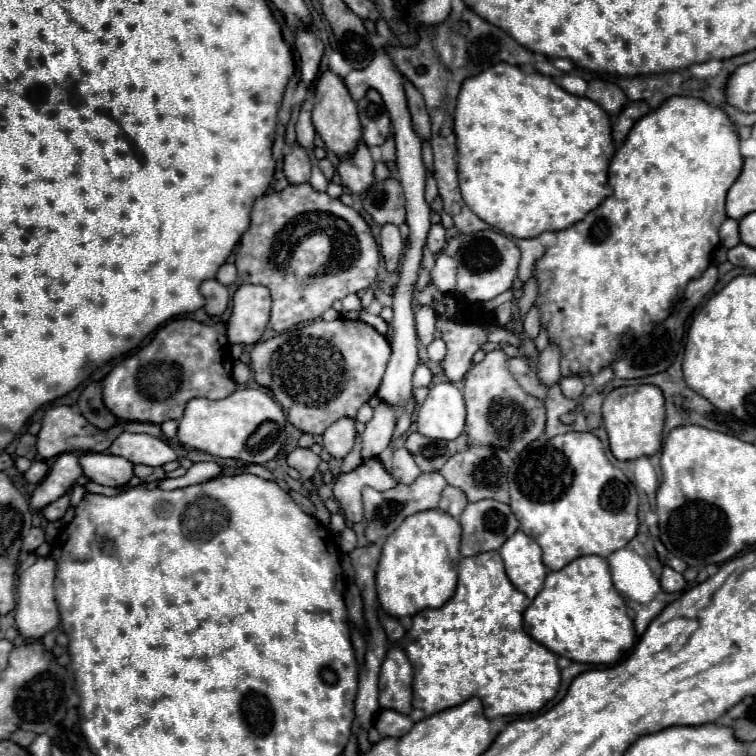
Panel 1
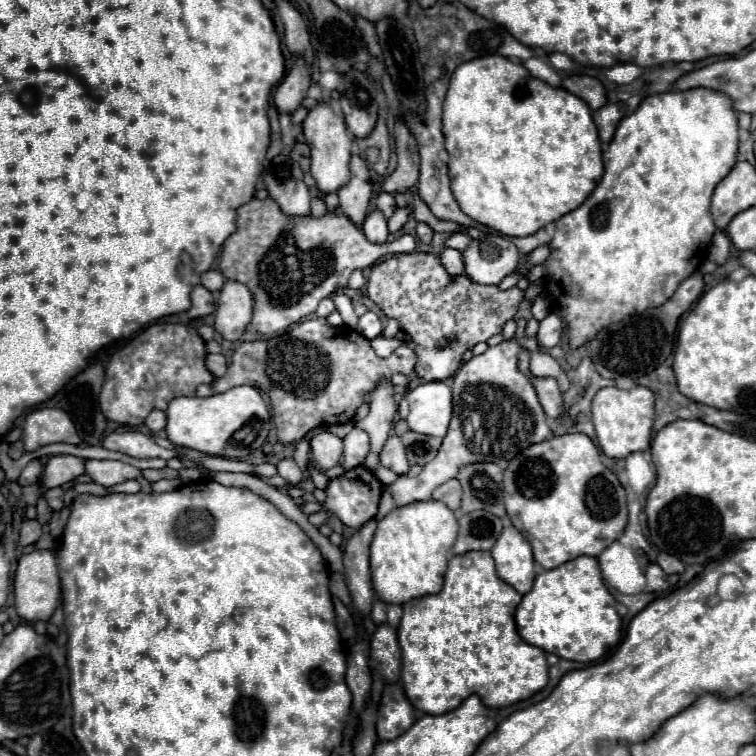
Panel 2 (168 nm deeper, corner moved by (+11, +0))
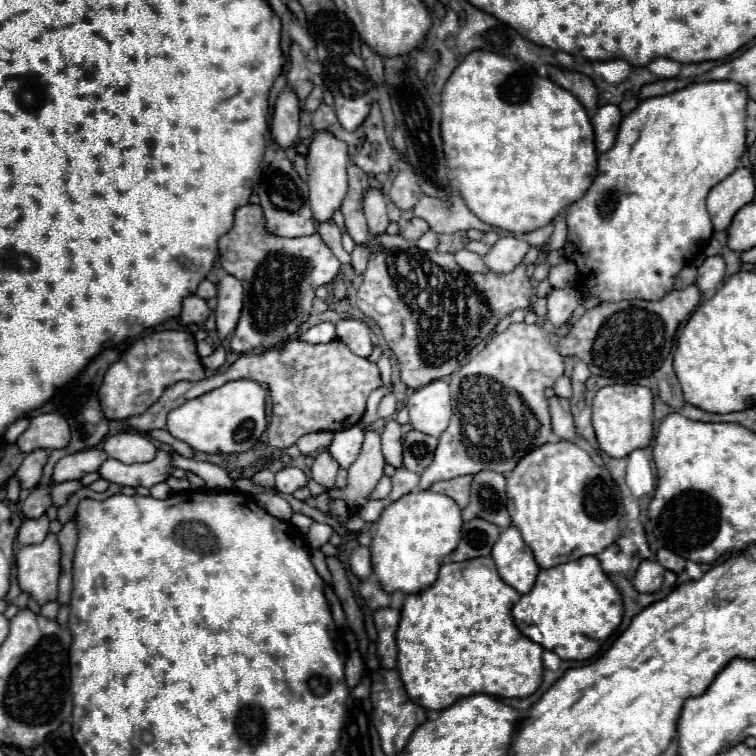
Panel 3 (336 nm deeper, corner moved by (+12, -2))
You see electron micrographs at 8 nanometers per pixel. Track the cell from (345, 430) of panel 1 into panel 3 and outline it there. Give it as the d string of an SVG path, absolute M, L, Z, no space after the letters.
M322 451L316 455L316 461L312 465L312 473L310 477L322 485L326 491L334 489L334 483L336 483L336 475L338 475L338 469L340 465L336 465L336 461L330 457L328 451Z

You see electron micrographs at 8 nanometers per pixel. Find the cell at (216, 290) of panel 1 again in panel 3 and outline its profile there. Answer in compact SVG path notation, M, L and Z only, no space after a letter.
M190 295L190 297L186 297L186 299L182 301L180 319L182 319L182 323L186 323L186 325L192 325L192 323L200 325L200 323L204 323L206 317L208 317L208 313L210 313L210 309L208 309L206 301L200 299L200 297L196 297L196 295Z

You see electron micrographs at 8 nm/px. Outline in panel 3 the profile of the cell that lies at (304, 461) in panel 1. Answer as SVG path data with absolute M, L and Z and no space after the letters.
M284 467L282 471L276 473L276 489L282 495L292 495L296 489L306 485L308 485L308 477L296 467Z

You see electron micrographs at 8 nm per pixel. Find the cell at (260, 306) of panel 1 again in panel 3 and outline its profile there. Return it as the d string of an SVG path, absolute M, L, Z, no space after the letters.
M226 275L218 283L216 329L218 329L220 339L228 337L236 329L236 323L240 319L240 311L242 311L242 283L236 277Z

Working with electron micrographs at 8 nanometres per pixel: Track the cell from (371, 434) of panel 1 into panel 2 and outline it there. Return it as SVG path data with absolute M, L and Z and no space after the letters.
M353 427L353 431L343 439L345 451L343 451L343 469L349 471L365 461L365 455L369 455L369 435L361 431L359 427Z

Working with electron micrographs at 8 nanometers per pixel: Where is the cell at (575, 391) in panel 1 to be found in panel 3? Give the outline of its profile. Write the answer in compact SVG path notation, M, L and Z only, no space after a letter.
M562 375L556 385L554 385L554 391L558 397L564 397L564 399L570 399L572 397L572 385L570 385L570 377Z

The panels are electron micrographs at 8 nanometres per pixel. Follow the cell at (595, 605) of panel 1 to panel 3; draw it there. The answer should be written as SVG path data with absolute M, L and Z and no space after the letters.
M594 555L580 557L552 569L540 569L532 591L522 595L512 607L512 617L526 637L554 651L560 659L584 661L596 655L618 629L622 621L622 595L600 569L600 561Z

